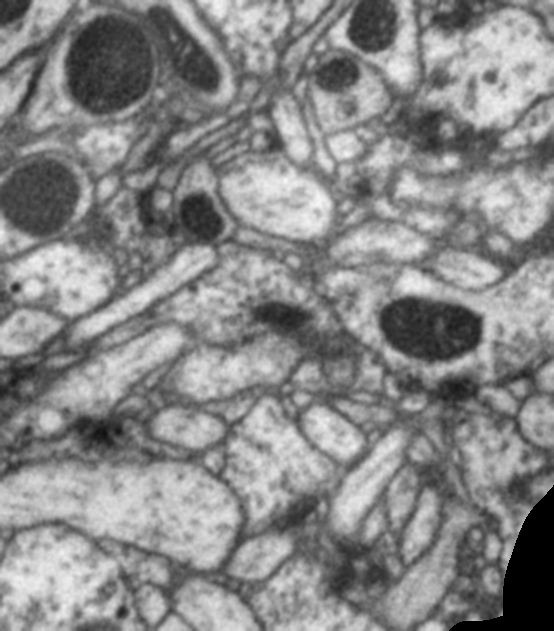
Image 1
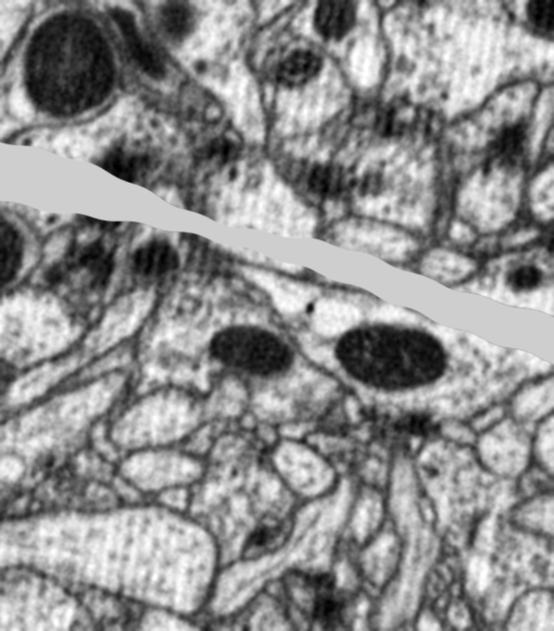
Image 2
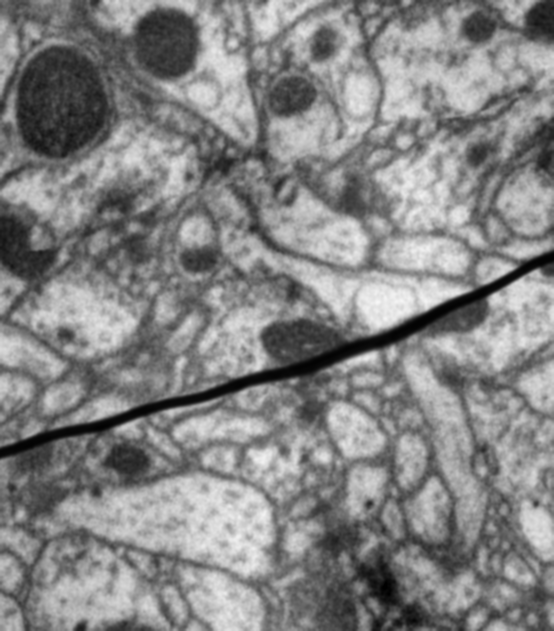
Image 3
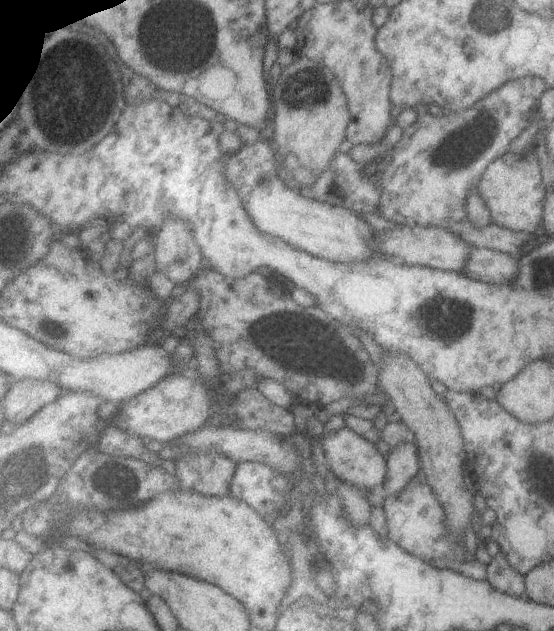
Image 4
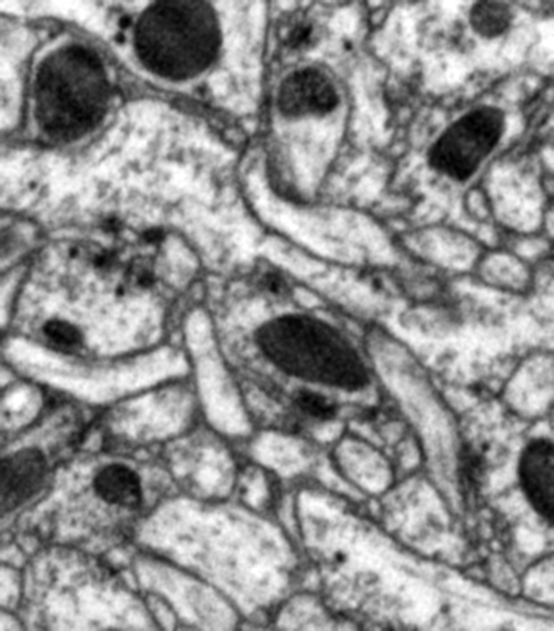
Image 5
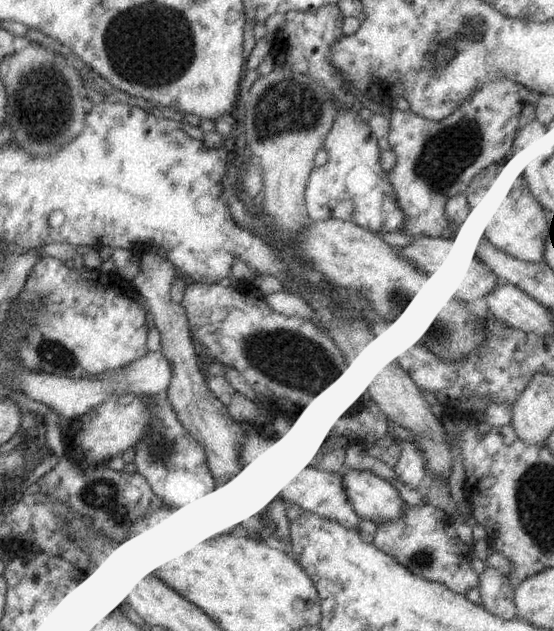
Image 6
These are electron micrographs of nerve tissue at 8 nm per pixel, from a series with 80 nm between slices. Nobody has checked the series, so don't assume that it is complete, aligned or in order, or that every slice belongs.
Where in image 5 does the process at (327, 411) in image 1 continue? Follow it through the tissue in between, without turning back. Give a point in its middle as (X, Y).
(356, 459)

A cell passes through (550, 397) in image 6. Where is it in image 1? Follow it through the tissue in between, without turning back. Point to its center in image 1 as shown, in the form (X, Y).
(543, 420)

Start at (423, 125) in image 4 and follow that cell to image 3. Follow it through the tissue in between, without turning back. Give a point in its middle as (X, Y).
(433, 189)

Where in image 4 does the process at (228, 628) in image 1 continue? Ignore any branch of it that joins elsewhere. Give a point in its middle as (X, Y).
(219, 621)

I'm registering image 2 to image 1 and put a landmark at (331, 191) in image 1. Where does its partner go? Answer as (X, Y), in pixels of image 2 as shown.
(294, 193)

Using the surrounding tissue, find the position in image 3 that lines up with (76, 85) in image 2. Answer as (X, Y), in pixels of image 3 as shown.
(69, 122)

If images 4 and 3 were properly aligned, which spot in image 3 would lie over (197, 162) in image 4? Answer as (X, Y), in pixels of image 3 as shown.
(185, 174)

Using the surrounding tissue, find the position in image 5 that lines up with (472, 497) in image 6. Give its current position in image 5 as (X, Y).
(473, 472)

